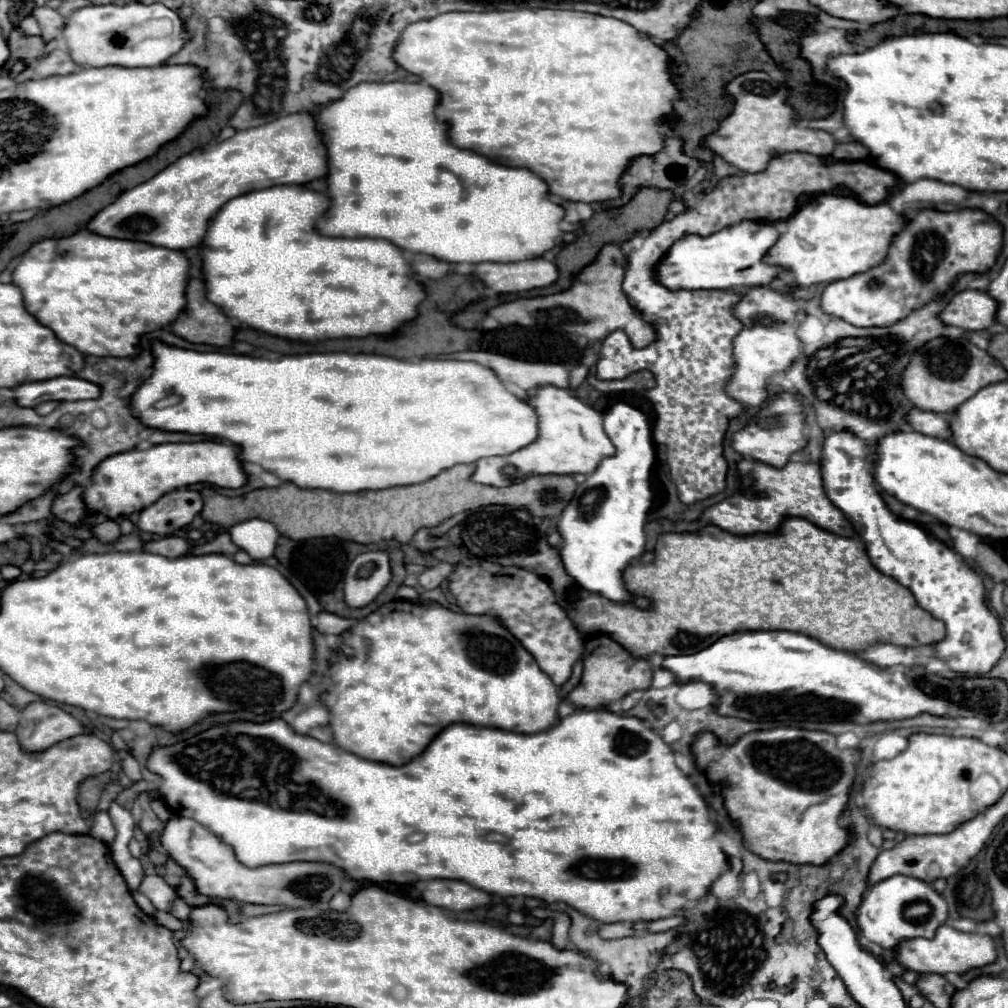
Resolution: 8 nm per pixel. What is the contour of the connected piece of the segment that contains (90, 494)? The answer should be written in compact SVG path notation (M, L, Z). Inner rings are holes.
M196 441L196 443L162 443L150 449L124 451L104 459L92 473L90 483L82 491L86 509L100 513L108 519L126 517L142 511L158 501L164 493L194 483L210 483L216 487L238 489L246 483L242 463L238 459L240 449L222 441Z

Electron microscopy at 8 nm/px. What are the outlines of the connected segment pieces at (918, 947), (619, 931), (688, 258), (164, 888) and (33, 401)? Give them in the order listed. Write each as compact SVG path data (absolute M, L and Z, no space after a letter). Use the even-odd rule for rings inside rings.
M942 925L942 929L938 929L938 933L934 933L932 939L926 937L914 937L910 941L902 941L902 945L898 945L898 949L894 949L894 957L896 961L906 967L912 969L916 973L964 973L968 969L974 967L984 967L988 963L992 963L996 959L996 947L992 937L988 935L968 935L962 931L956 931L950 925Z
M604 923L604 925L600 925L598 935L602 939L620 939L620 937L634 935L634 931L630 929L628 923Z
M742 221L730 229L720 229L710 237L686 235L662 255L654 265L654 277L666 289L742 289L770 283L784 269L772 267L764 261L766 251L778 241L780 233L772 223Z
M160 875L144 877L140 887L138 887L138 891L142 895L146 895L156 909L162 909L162 911L168 911L172 901L176 899L174 889L170 889L170 885L166 885L166 881Z
M54 377L50 381L36 381L14 387L14 399L20 407L36 407L44 401L80 401L96 399L100 387L78 377Z

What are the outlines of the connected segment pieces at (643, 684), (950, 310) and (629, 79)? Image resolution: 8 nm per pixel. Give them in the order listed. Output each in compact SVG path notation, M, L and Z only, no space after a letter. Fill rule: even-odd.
M600 637L600 647L592 649L584 657L584 675L582 675L582 681L568 695L568 701L574 703L576 707L598 709L598 707L606 707L606 705L622 699L630 691L648 689L650 685L652 685L652 669L650 669L650 665L648 665L646 659L636 659L622 645L616 645L612 639Z
M964 289L950 299L938 317L946 325L966 331L984 331L996 321L996 309L998 303L984 291Z
M518 9L514 13L454 11L432 17L430 21L416 21L410 23L400 33L394 45L394 63L412 75L418 75L422 83L426 81L432 89L436 89L436 93L440 93L440 101L436 105L436 117L448 125L448 139L454 147L470 149L498 165L530 169L542 181L546 181L548 193L558 195L566 201L594 203L594 201L606 201L618 197L620 195L618 177L622 175L628 159L638 155L654 155L662 149L664 143L662 131L668 129L668 125L662 123L662 117L672 113L672 101L680 97L676 85L672 83L672 75L668 71L668 55L660 49L660 45L642 37L632 25L626 25L624 21L614 21L612 17L598 17L594 13L578 13L578 11L562 11L562 9Z

